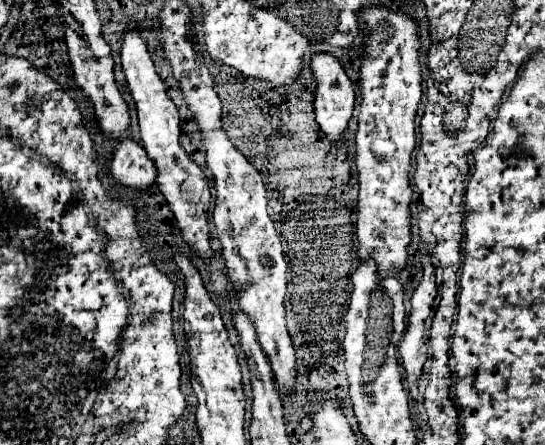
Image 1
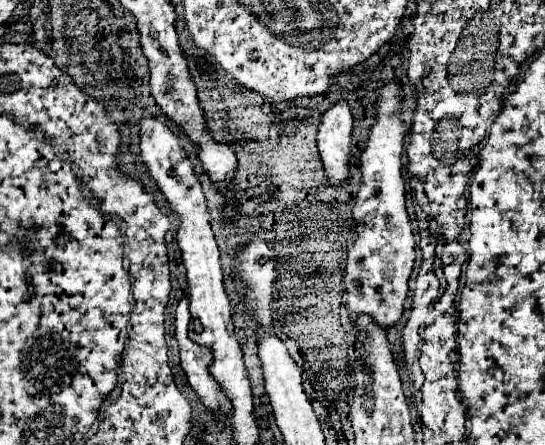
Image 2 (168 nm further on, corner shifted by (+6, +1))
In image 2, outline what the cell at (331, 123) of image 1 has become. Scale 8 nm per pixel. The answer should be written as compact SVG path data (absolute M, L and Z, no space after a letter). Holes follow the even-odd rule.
M336 101L322 113L318 125L318 149L332 185L348 177L350 161L350 135L352 135L352 115L346 101Z

